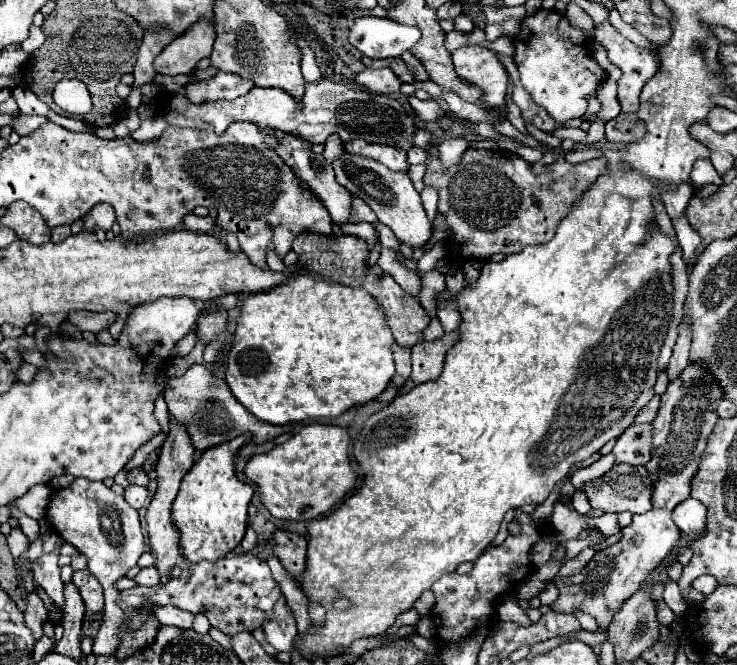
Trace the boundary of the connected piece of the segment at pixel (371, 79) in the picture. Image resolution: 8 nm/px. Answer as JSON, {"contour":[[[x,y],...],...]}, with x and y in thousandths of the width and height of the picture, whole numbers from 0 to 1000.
{"contour":[[[495,102],[493,108],[484,111],[484,126],[490,126],[493,132],[503,135],[503,138],[514,138],[514,141],[533,141],[541,138],[544,132],[544,120],[536,114],[536,108],[531,108],[531,102]]]}

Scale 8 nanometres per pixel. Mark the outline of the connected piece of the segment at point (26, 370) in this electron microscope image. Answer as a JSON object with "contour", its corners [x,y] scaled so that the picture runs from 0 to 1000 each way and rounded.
{"contour":[[[33,544],[22,564],[26,573],[34,577],[41,577],[45,573],[50,556],[52,555],[43,547]]]}

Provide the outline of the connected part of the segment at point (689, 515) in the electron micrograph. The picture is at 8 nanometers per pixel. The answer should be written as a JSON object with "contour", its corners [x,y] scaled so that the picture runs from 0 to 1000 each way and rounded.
{"contour":[[[943,749],[927,752],[913,770],[913,782],[919,794],[938,809],[946,809],[957,800],[957,788],[959,788],[957,776],[959,776],[959,764]]]}

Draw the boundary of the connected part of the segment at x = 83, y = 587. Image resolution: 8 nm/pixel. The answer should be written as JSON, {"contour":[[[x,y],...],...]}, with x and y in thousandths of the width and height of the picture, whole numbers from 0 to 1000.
{"contour":[[[118,857],[102,860],[99,875],[104,878],[104,884],[110,890],[115,914],[121,920],[137,920],[140,917],[140,884],[134,884],[134,875],[123,866],[123,860],[118,860]]]}

